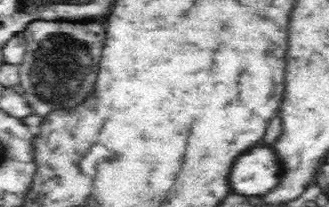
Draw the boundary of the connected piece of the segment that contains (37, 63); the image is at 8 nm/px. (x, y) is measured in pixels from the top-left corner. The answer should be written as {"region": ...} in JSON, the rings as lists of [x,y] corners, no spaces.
{"region":[[[33,20],[22,30],[27,43],[25,60],[19,65],[23,96],[35,115],[47,117],[49,112],[78,106],[89,96],[97,80],[101,50],[105,42],[105,24],[95,20]]]}

